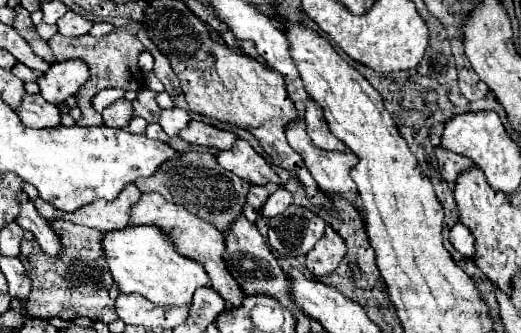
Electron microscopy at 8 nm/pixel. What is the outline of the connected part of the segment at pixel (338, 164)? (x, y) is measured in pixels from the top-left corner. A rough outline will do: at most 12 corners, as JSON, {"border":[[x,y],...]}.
{"border":[[302,116],[288,144],[328,196],[360,208],[350,170],[352,152],[324,152],[306,134]]}

